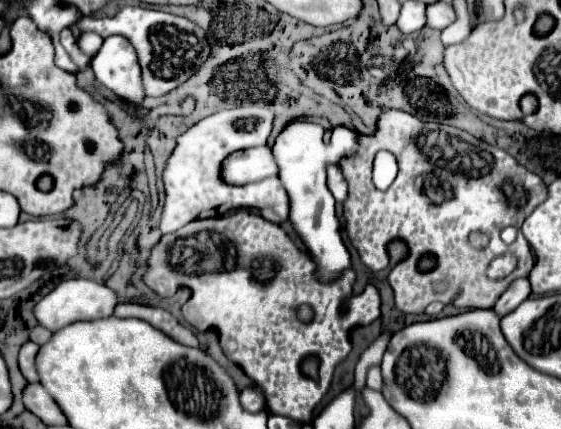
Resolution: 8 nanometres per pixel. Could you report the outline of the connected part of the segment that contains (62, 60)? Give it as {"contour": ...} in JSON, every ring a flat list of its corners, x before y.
{"contour":[[55,34,52,36,52,42,55,48,55,59,54,59,55,65,66,71,77,73,78,67,71,60,65,49,60,44,59,34]]}

